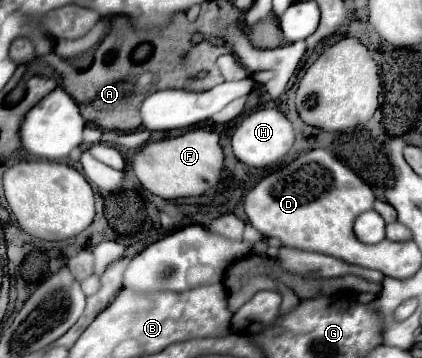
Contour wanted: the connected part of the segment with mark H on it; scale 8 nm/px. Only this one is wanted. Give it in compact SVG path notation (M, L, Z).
M278 108L256 110L250 116L244 116L232 134L232 150L236 158L252 168L266 168L282 160L294 144L294 128L288 118Z

